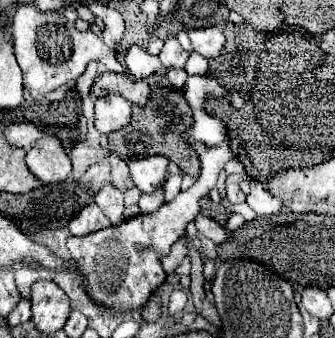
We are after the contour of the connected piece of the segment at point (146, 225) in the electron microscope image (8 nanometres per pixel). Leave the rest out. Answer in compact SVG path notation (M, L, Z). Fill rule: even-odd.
M225 138L221 144L209 148L207 152L199 156L201 174L197 182L189 190L179 192L179 196L173 202L163 204L159 210L151 214L139 214L139 216L127 218L119 226L91 232L87 236L67 238L67 248L71 252L71 258L75 260L79 270L83 270L83 274L89 280L87 292L93 302L105 308L113 308L115 312L131 310L147 302L151 292L159 288L167 278L167 274L161 268L159 254L167 254L171 244L177 242L179 236L185 232L185 226L197 218L201 210L201 198L205 198L211 192L211 188L215 188L225 162L233 156L235 156L235 138ZM135 244L153 246L153 250L137 252Z

